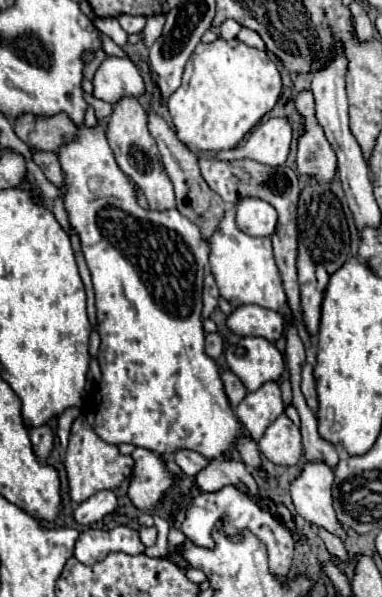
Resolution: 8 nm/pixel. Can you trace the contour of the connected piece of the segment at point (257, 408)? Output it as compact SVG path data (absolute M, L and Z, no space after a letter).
M264 383L258 391L248 393L236 407L236 417L242 421L246 431L256 439L262 439L266 427L284 413L278 383Z

